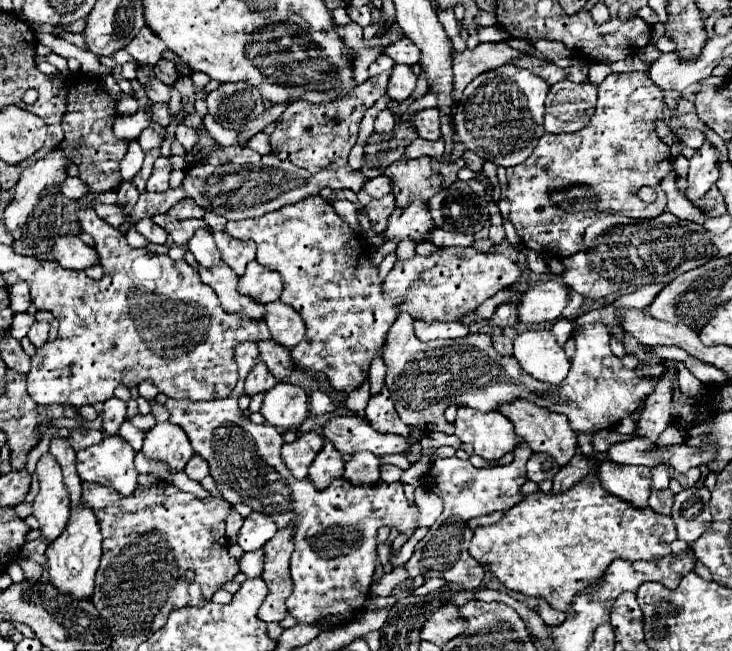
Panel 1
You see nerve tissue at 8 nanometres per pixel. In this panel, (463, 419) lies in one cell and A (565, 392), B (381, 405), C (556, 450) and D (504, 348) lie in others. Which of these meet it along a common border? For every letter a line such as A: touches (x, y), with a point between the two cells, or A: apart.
A: touches (477, 409)
B: apart
C: touches (511, 422)
D: apart

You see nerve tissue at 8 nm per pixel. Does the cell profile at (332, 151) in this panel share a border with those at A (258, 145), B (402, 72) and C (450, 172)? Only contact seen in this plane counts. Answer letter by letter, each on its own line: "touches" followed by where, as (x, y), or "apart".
A: touches (269, 143)
B: touches (387, 82)
C: apart

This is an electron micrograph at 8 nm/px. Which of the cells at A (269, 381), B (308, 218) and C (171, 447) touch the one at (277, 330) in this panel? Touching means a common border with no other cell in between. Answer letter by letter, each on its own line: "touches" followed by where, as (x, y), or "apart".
A: apart
B: touches (301, 318)
C: apart

